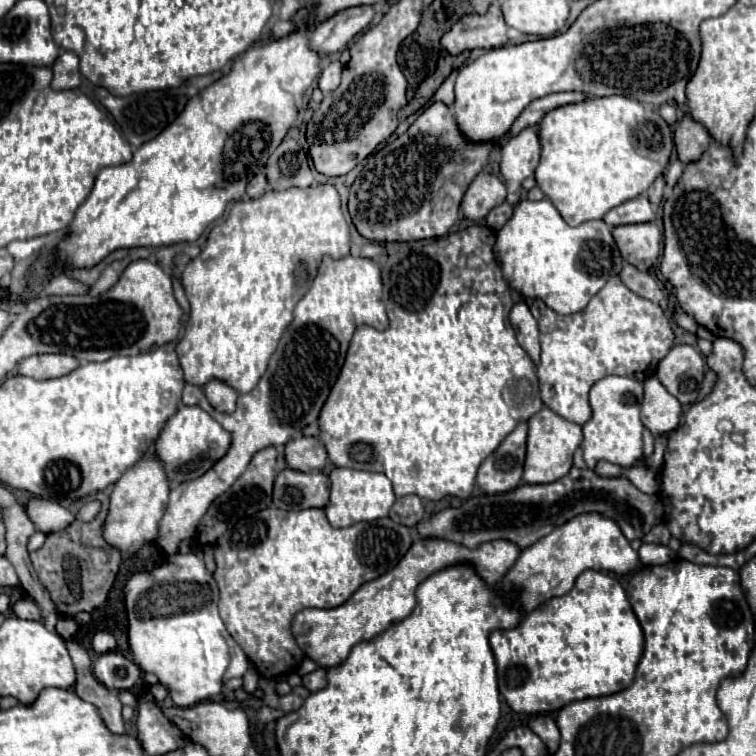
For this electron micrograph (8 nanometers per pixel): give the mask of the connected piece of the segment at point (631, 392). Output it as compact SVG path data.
M606 376L598 380L590 390L592 418L582 426L584 440L573 456L573 465L577 468L594 470L598 462L606 460L610 464L630 468L642 458L642 406L644 386L642 382L626 376Z

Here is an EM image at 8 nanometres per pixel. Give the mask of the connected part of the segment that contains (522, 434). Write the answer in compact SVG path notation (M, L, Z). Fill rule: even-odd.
M520 422L502 444L482 462L478 470L478 484L486 494L502 494L520 484L526 458L528 424Z

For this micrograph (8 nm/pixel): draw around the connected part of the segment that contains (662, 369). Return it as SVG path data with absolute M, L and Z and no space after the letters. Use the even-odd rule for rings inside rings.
M686 344L674 346L656 368L656 378L682 406L692 406L698 400L702 376L704 360L696 348Z

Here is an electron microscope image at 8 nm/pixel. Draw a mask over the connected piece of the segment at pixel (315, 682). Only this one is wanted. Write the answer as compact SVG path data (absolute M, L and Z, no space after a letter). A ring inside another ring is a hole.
M318 668L318 670L310 672L308 676L304 676L304 678L302 678L302 682L304 682L304 686L306 686L310 692L322 690L322 688L326 686L326 672L324 672L322 668Z

